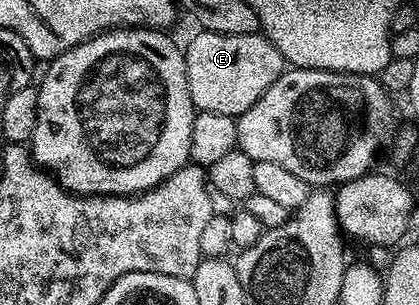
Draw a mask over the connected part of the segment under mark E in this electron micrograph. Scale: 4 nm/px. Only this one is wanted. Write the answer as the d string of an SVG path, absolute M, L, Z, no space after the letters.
M202 31L190 44L185 44L184 54L192 101L198 111L208 113L224 113L235 117L243 115L252 105L256 105L256 101L260 101L264 89L268 89L268 85L272 85L272 81L276 81L276 77L280 77L284 70L280 49L276 49L276 45L272 45L272 41L261 33L221 35L215 31Z

